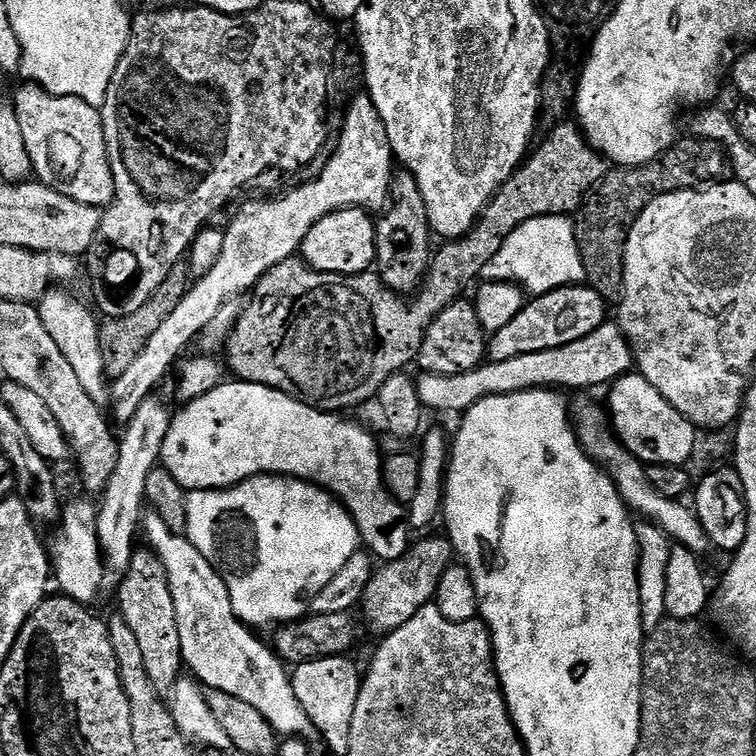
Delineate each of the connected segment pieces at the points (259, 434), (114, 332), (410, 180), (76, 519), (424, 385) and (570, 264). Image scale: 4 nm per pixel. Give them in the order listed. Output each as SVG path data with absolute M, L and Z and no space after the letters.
M233 379L232 384L228 383L222 382L214 390L187 401L181 407L184 409L172 417L160 458L162 467L185 490L228 490L253 476L307 480L343 504L356 523L363 547L377 561L397 560L406 555L410 547L408 513L405 505L399 504L386 490L382 453L375 435L372 437L362 425L352 420L344 420L348 418L343 415L311 408L273 388L237 379Z
M178 263L172 267L170 274L166 274L162 286L158 286L158 290L154 290L154 294L146 298L146 303L134 310L134 314L126 314L122 318L108 318L100 324L100 346L109 381L122 378L122 374L126 374L126 369L133 364L134 358L138 358L138 354L146 350L146 342L150 342L153 334L161 328L162 322L166 322L166 318L174 314L178 302L182 302L189 287L190 273L187 263Z
M406 170L397 171L393 175L390 203L384 214L381 220L375 221L375 267L378 269L378 275L390 292L415 293L423 285L434 248L426 202L422 202L422 190L418 190L418 182Z
M76 500L69 508L67 505L60 517L60 533L57 534L56 541L50 544L50 568L54 573L55 587L57 584L60 587L57 589L63 595L85 606L91 605L91 600L102 592L104 581L104 565L96 533L97 511L97 505L88 500Z
M605 322L602 326L598 326L598 330L594 330L594 334L586 334L586 338L578 338L578 342L570 342L570 346L558 346L554 350L538 350L534 354L506 358L506 362L488 360L472 372L453 376L424 374L415 381L415 385L417 396L425 409L432 411L433 408L436 412L463 414L478 402L482 402L482 398L529 392L531 388L592 390L588 388L600 388L603 384L608 386L620 377L629 375L633 368L632 347L628 345L619 323Z
M543 216L520 224L518 230L514 230L514 234L502 242L502 250L498 250L498 254L486 262L483 279L519 285L525 293L532 296L541 296L568 284L585 283L575 223L568 216Z

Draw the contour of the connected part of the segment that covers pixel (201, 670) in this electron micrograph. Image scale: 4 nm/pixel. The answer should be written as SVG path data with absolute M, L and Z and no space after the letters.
M149 511L142 520L143 535L148 535L147 547L155 552L157 558L168 575L170 594L174 598L174 614L178 614L178 638L182 638L182 658L184 668L189 672L205 689L226 690L226 694L234 694L234 698L242 698L242 702L254 706L266 722L280 738L312 738L316 736L316 728L306 718L306 710L298 703L294 695L294 686L289 669L285 661L276 655L271 647L268 648L255 636L249 625L243 624L234 614L234 606L230 602L230 594L226 590L226 582L221 578L220 573L198 554L198 550L188 539L187 535L174 532L158 518L158 514Z

